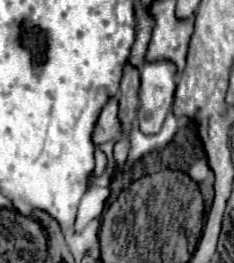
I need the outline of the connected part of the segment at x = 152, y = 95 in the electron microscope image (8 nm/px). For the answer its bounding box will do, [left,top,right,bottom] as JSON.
[138,60,176,134]

